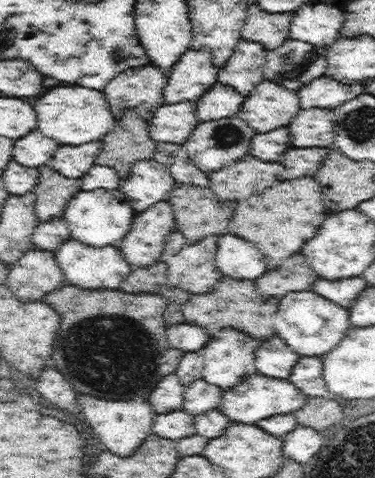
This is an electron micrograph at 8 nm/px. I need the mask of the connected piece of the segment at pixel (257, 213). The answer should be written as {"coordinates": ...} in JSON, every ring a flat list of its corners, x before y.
{"coordinates":[[313,177,281,181,267,189,263,195,253,195,239,203,235,209,229,231,255,243,265,255,265,263,273,269,287,257,295,255,293,251,301,251,301,247,317,233,323,219,327,217,325,207,321,203,321,185]]}

